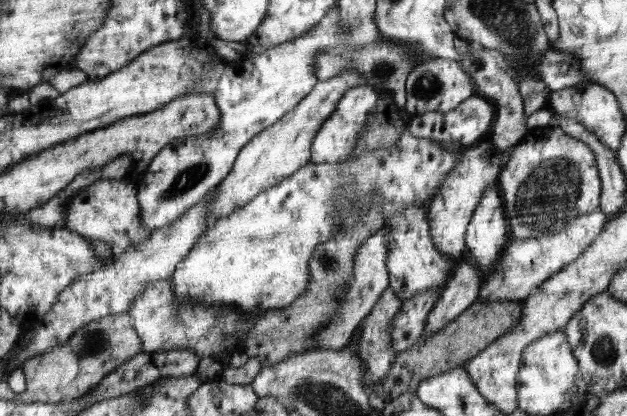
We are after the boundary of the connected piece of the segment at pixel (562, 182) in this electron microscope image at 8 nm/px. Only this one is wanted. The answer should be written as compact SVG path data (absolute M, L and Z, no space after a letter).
M561 127L528 129L513 147L498 181L510 236L520 240L556 233L571 225L576 217L600 207L601 178L595 154L587 144L567 135Z

